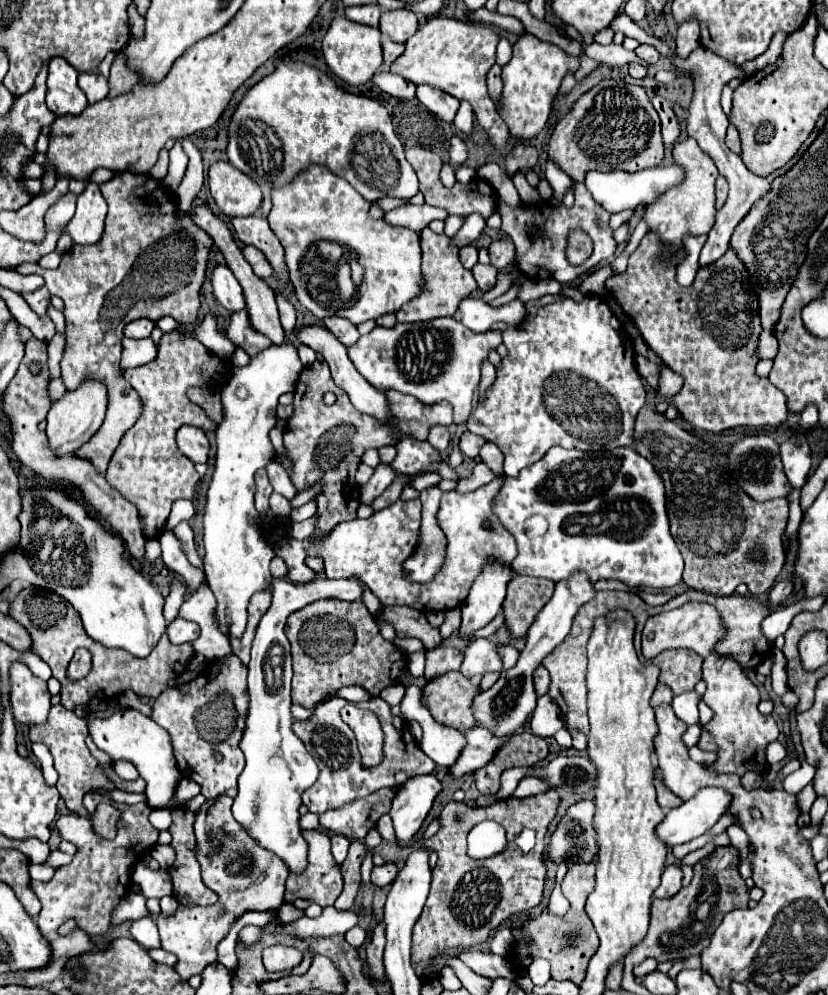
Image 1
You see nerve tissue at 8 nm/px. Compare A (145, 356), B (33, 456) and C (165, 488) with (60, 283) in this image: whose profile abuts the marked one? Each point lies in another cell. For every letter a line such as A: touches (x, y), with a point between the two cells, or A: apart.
A: touches (121, 354)
B: touches (91, 461)
C: touches (133, 422)

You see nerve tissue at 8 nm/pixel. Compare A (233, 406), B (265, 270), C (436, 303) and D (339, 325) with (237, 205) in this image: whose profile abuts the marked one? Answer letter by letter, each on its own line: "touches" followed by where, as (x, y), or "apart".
A: apart
B: apart
C: apart
D: apart

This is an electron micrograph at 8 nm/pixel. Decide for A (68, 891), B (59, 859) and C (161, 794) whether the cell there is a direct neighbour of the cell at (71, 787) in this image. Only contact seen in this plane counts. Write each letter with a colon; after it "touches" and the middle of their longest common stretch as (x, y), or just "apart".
A: touches (83, 804)
B: apart
C: touches (88, 724)

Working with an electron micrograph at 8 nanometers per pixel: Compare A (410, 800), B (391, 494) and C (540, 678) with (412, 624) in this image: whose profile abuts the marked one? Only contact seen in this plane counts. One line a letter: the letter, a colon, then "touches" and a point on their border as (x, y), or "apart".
A: apart
B: apart
C: apart

